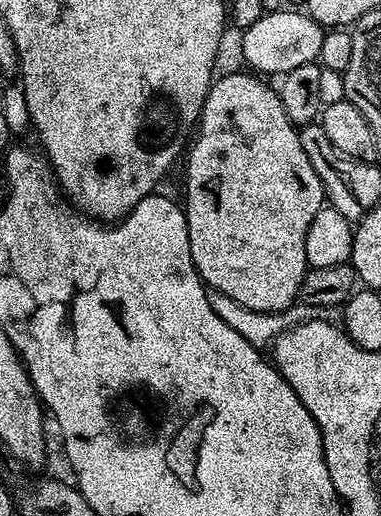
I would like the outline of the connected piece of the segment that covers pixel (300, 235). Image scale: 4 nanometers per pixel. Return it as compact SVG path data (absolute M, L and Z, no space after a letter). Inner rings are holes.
M252 72L247 73L228 74L225 78L217 77L208 89L199 123L195 127L195 130L197 129L196 139L193 140L192 147L186 150L186 157L183 159L185 162L182 205L190 236L190 256L194 260L194 268L200 274L200 279L209 291L222 292L226 296L238 300L238 304L246 304L246 308L254 308L254 312L279 314L289 309L300 297L302 280L310 269L306 260L306 232L310 228L314 216L318 216L318 212L326 205L326 199L322 180L318 180L318 172L314 172L314 164L310 164L310 159L306 157L306 148L302 148L300 131L292 123L290 116L286 116L286 108L282 108L279 93L273 87L271 90L263 82L263 80L265 81L263 77Z

